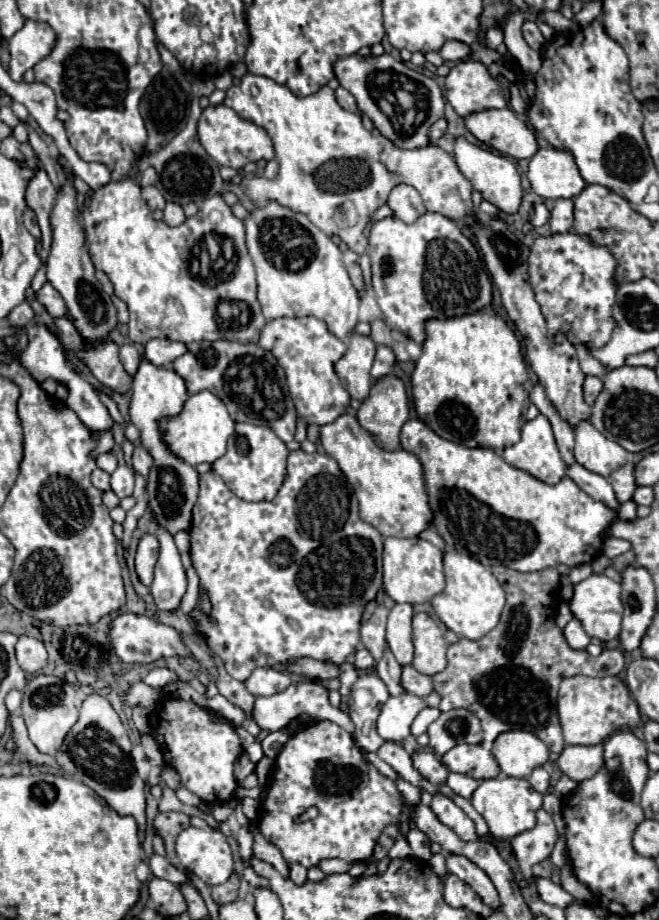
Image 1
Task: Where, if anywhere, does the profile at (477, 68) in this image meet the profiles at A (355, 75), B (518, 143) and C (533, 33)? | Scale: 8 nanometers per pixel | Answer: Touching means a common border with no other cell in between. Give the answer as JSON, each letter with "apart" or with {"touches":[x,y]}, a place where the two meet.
{"A":{"touches":[443,92]},"B":{"touches":[485,109]},"C":"apart"}

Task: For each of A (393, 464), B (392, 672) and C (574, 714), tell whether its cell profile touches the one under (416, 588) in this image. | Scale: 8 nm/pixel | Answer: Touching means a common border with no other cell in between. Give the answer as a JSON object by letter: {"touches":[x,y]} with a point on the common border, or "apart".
{"A":{"touches":[400,536]},"B":"apart","C":"apart"}

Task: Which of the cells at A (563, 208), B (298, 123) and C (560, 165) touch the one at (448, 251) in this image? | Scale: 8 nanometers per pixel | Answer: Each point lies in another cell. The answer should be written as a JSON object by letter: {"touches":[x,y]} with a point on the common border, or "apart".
{"A":"apart","B":{"touches":[443,216]},"C":"apart"}

